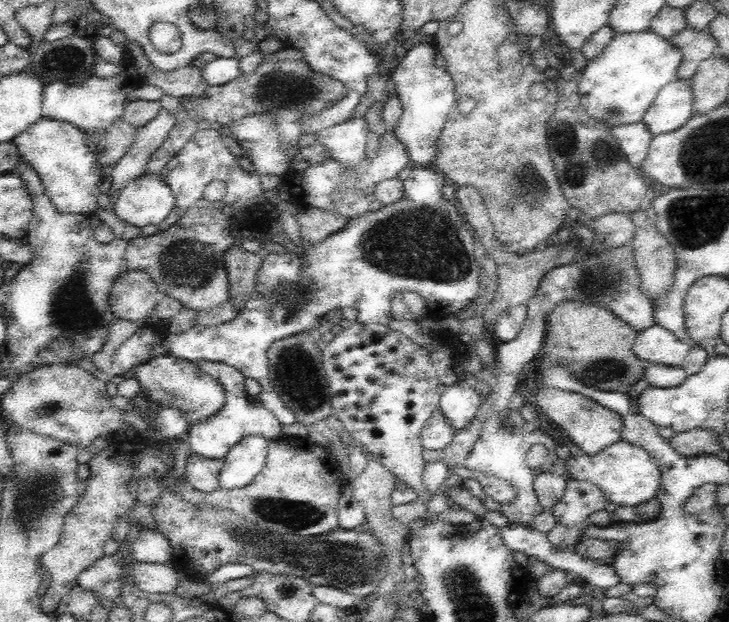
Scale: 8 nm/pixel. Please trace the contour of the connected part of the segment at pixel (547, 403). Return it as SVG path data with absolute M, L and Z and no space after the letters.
M539 385L536 387L535 404L552 422L556 422L560 428L564 428L572 442L577 444L586 454L598 454L600 450L604 450L610 444L621 439L623 421L620 414L586 398L579 392L568 392L559 388Z

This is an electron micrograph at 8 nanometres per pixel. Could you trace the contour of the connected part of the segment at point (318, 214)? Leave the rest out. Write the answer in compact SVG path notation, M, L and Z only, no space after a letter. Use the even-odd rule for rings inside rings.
M303 206L297 213L301 238L310 244L318 244L332 232L343 229L348 219L347 216L313 206Z

